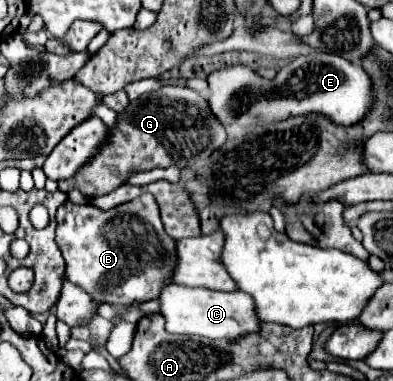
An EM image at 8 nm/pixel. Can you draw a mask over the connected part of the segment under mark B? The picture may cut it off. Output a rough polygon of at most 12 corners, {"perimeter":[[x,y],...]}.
{"perimeter":[[152,196],[66,200],[66,278],[96,302],[158,296],[176,242]]}

